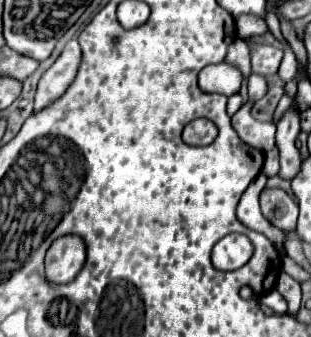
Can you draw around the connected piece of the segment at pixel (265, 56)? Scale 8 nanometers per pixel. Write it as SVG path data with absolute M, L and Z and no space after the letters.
M251 46L252 72L263 76L275 74L279 70L283 50L273 46Z

